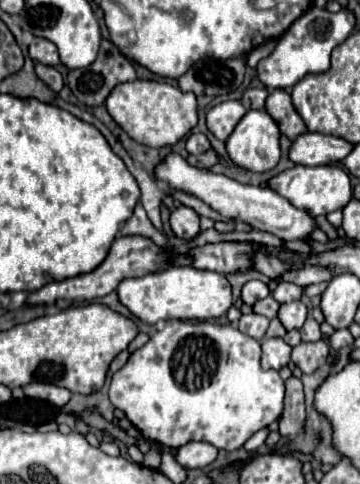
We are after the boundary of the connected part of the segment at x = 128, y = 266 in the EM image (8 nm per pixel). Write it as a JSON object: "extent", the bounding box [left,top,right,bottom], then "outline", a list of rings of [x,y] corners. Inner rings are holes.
{"extent":[25,236,171,304],"outline":[[[127,236],[127,238],[117,238],[111,246],[109,256],[105,258],[105,262],[101,266],[97,266],[93,272],[89,274],[79,274],[75,278],[67,278],[61,282],[49,282],[43,288],[31,292],[25,300],[25,304],[55,304],[57,300],[73,300],[73,302],[85,302],[85,300],[93,300],[99,296],[105,296],[109,292],[113,292],[121,280],[125,278],[137,278],[137,276],[145,276],[149,272],[161,270],[161,268],[169,268],[171,264],[167,264],[167,258],[171,254],[165,252],[161,246],[153,244],[149,238],[141,238],[141,236]]]}

